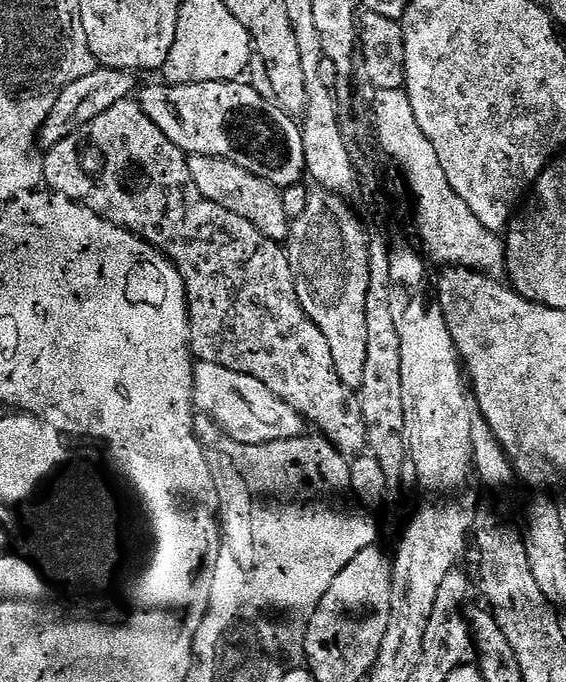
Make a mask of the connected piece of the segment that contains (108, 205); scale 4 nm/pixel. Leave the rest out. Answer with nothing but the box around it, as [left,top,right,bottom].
[88,98,164,230]

